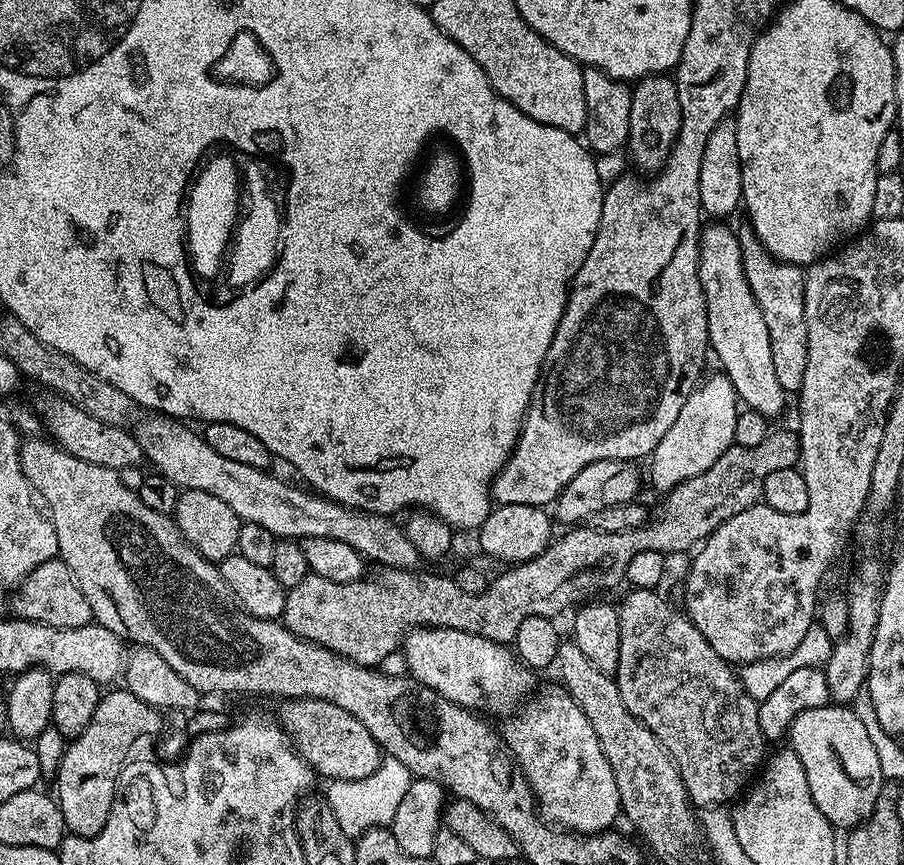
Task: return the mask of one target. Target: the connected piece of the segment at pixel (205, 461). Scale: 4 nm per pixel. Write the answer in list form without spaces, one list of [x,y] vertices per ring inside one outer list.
[[[152,414],[149,417],[149,420],[142,421],[137,428],[134,428],[136,441],[142,446],[145,461],[149,465],[152,463],[156,467],[153,469],[159,475],[170,478],[170,482],[174,482],[177,488],[206,490],[206,494],[214,494],[214,498],[222,498],[222,502],[226,502],[226,506],[230,506],[230,510],[234,510],[234,514],[238,514],[240,521],[246,524],[266,526],[266,530],[270,530],[270,534],[277,538],[295,541],[302,541],[306,538],[338,538],[338,542],[346,542],[350,546],[354,546],[354,550],[358,550],[358,554],[364,557],[365,561],[372,563],[373,560],[373,565],[405,570],[416,570],[421,567],[421,549],[417,548],[415,539],[409,533],[407,536],[395,524],[395,519],[378,516],[375,512],[362,512],[347,508],[344,504],[339,504],[336,500],[329,500],[307,487],[295,488],[294,485],[287,484],[286,481],[279,480],[276,476],[271,476],[273,474],[271,471],[246,466],[243,462],[230,462],[230,458],[222,458],[222,454],[210,450],[203,435],[199,431],[191,432],[188,429],[191,427],[187,423],[163,414]]]

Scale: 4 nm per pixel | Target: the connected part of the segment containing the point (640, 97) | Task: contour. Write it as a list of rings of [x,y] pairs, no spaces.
[[[668,74],[644,76],[631,85],[630,134],[626,156],[636,168],[659,169],[666,162],[678,130],[682,126],[682,106],[678,106],[678,86]]]

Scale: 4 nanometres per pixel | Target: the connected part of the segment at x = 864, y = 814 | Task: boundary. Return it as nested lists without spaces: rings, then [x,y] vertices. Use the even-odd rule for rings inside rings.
[[[848,706],[806,710],[794,718],[787,739],[792,752],[802,758],[814,806],[822,810],[833,829],[851,830],[864,823],[874,810],[874,802],[878,802],[878,794],[886,781],[882,766],[878,766],[874,742],[870,742],[856,711]]]

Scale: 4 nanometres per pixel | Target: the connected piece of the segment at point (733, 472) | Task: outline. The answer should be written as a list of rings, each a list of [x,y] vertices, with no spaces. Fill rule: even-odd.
[[[769,431],[766,442],[758,446],[743,448],[733,443],[731,448],[710,466],[698,478],[690,478],[682,482],[678,487],[663,497],[664,505],[660,508],[660,513],[653,515],[647,522],[638,526],[637,529],[624,530],[622,533],[602,533],[587,526],[572,526],[567,529],[565,536],[557,535],[549,544],[548,549],[540,556],[527,560],[525,564],[505,567],[505,572],[500,577],[493,579],[482,594],[470,594],[462,590],[462,586],[456,584],[451,575],[431,576],[430,573],[420,570],[415,573],[412,580],[412,589],[408,592],[408,608],[412,611],[412,616],[421,625],[429,628],[449,628],[450,630],[462,630],[466,634],[478,634],[487,640],[493,640],[499,644],[511,645],[515,641],[518,629],[522,627],[522,622],[531,616],[550,616],[559,617],[559,612],[564,612],[568,607],[579,605],[585,601],[590,592],[602,588],[612,588],[615,584],[625,583],[624,575],[626,566],[630,566],[630,561],[645,550],[658,550],[665,554],[671,552],[691,553],[701,542],[707,540],[708,535],[722,522],[734,518],[734,514],[742,514],[750,506],[761,503],[763,486],[766,478],[774,474],[775,471],[795,468],[800,462],[800,437],[795,431],[776,432]]]

